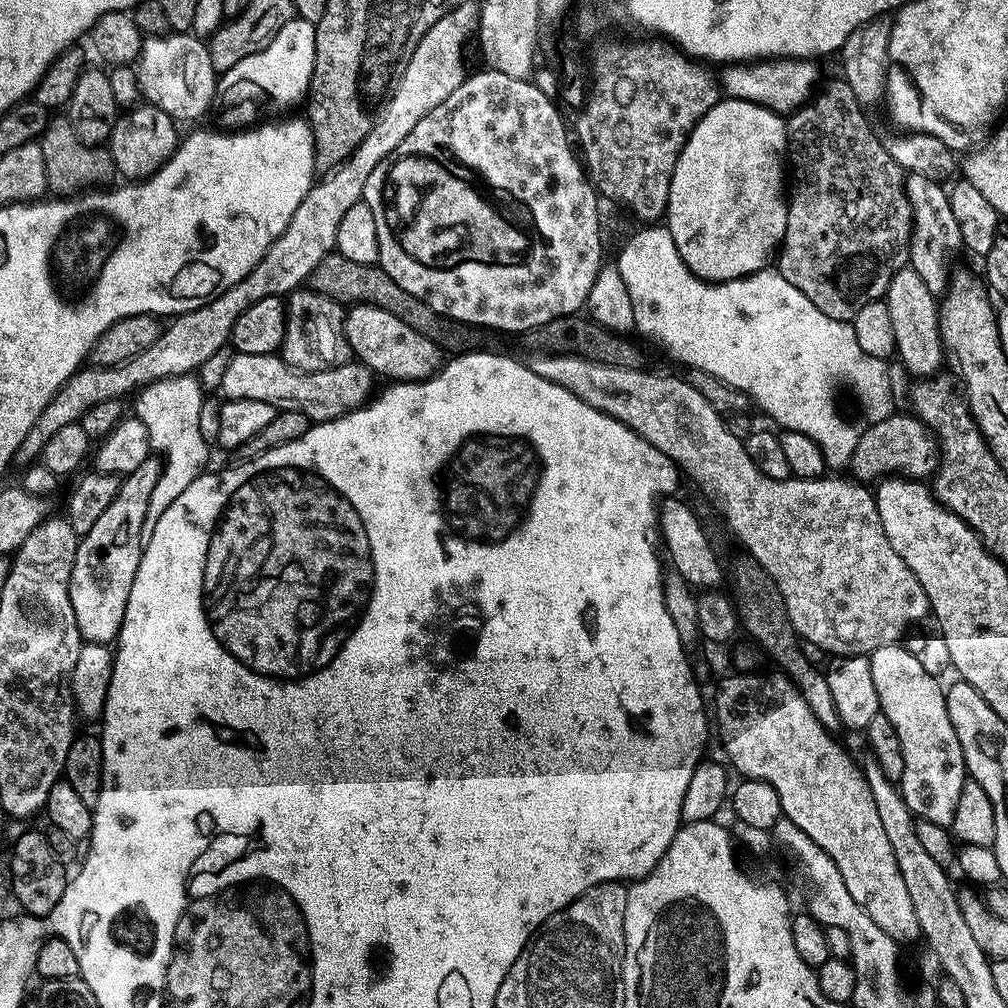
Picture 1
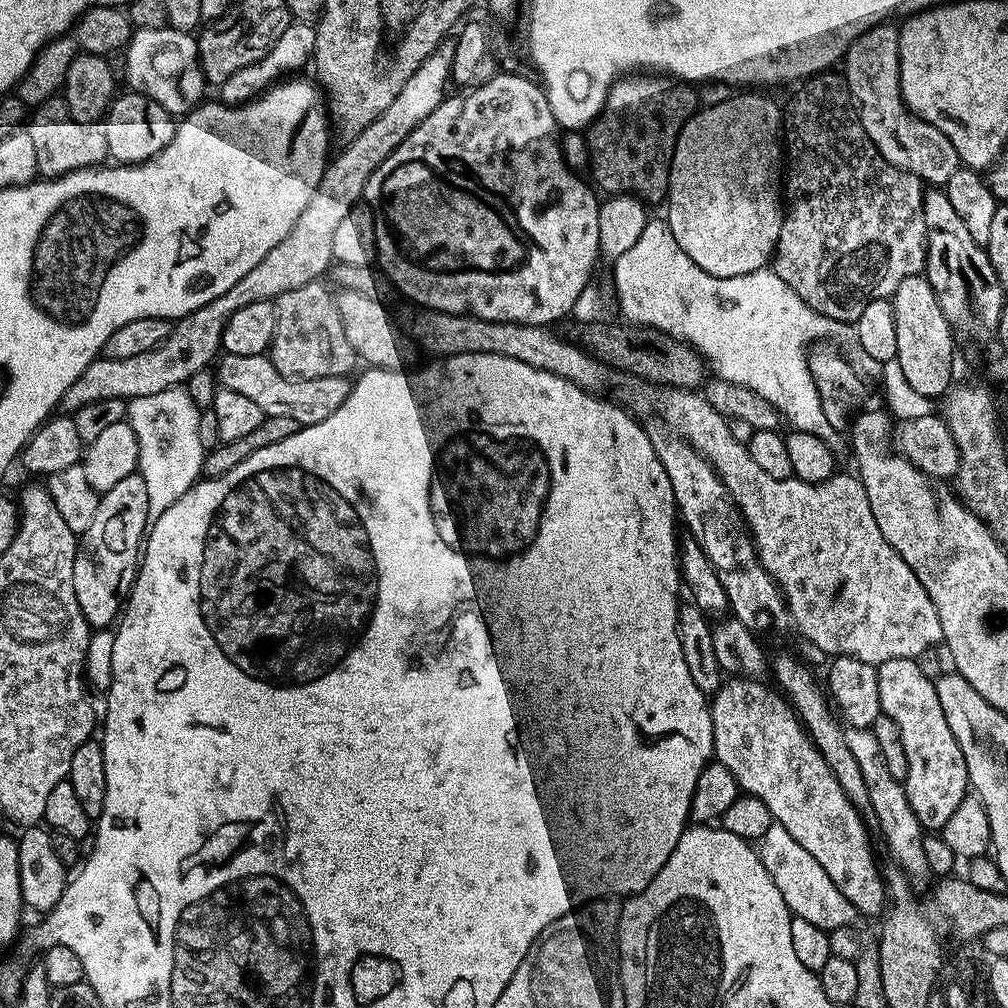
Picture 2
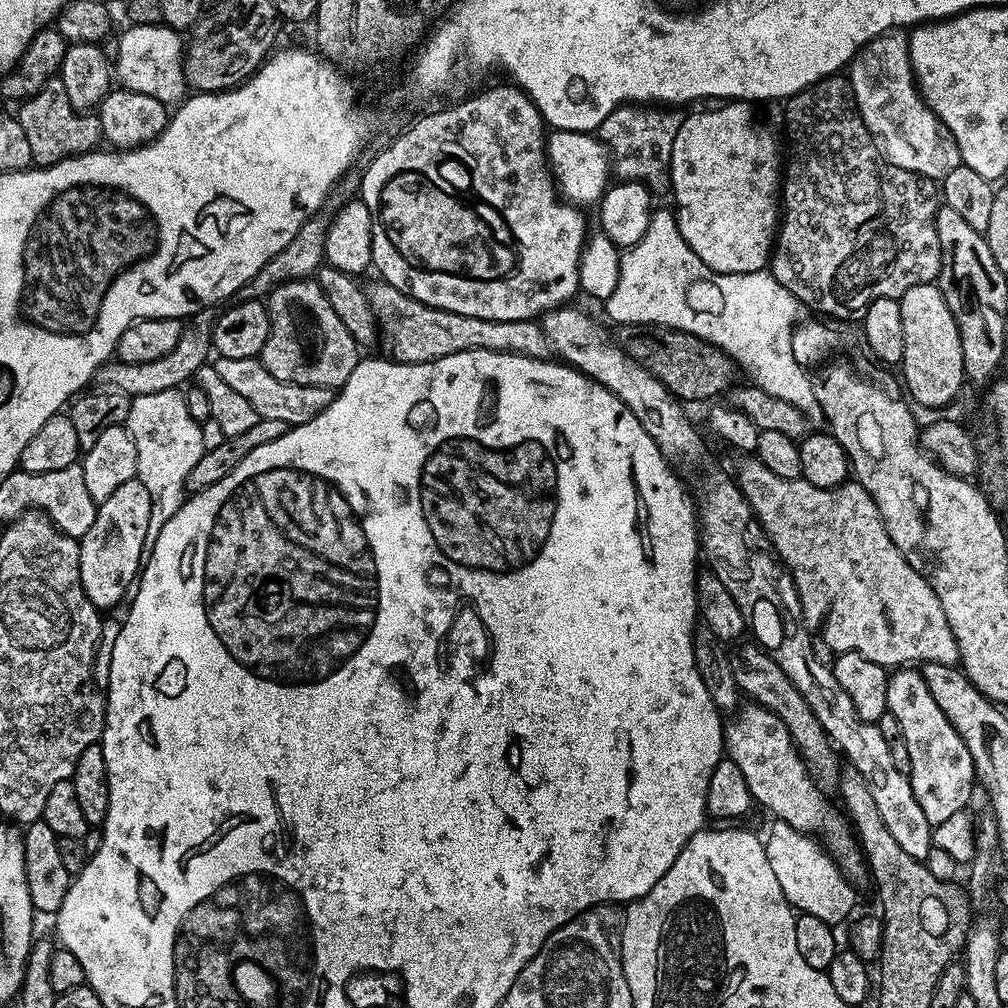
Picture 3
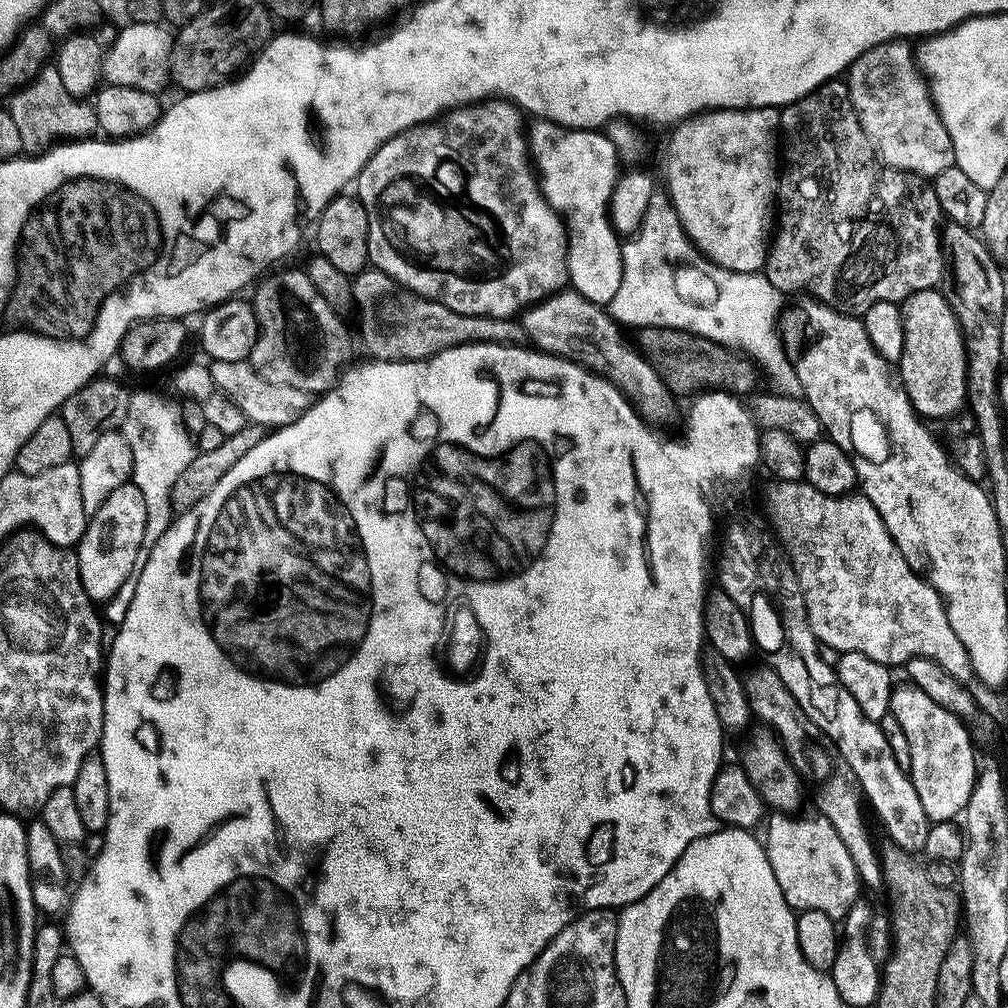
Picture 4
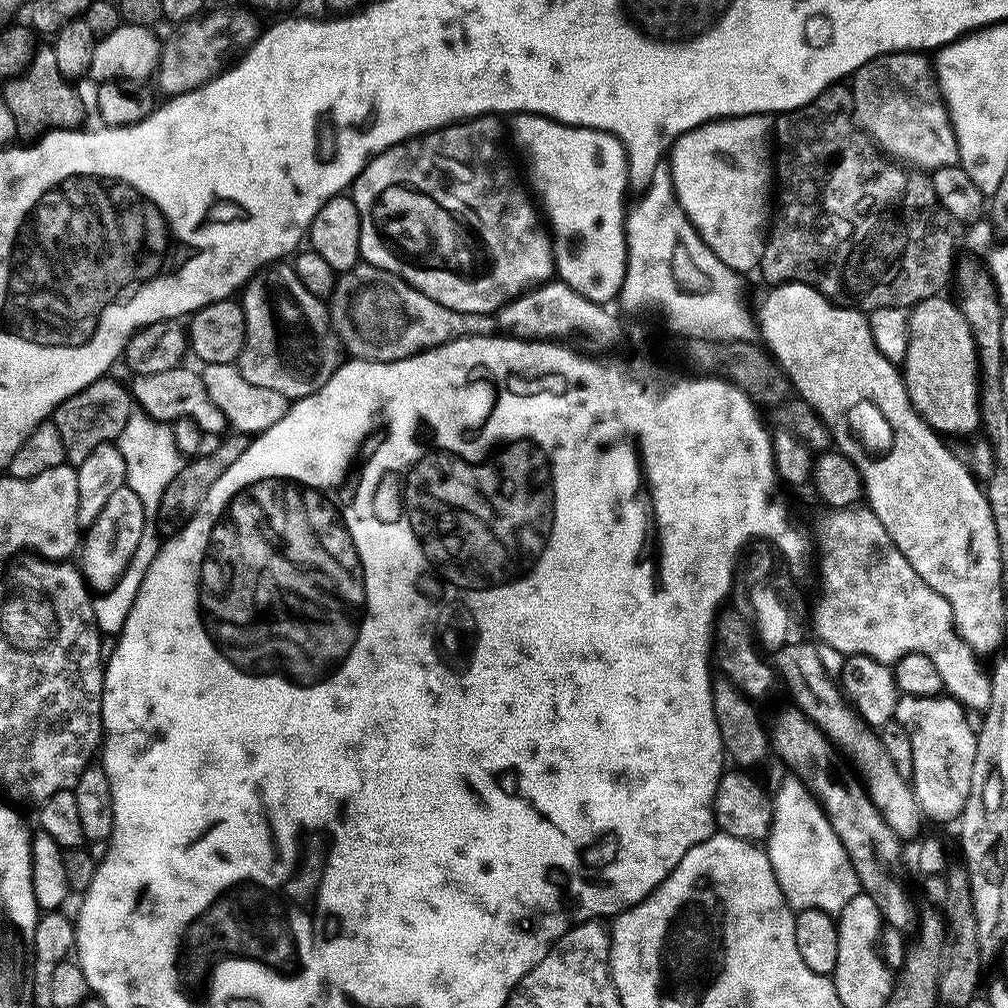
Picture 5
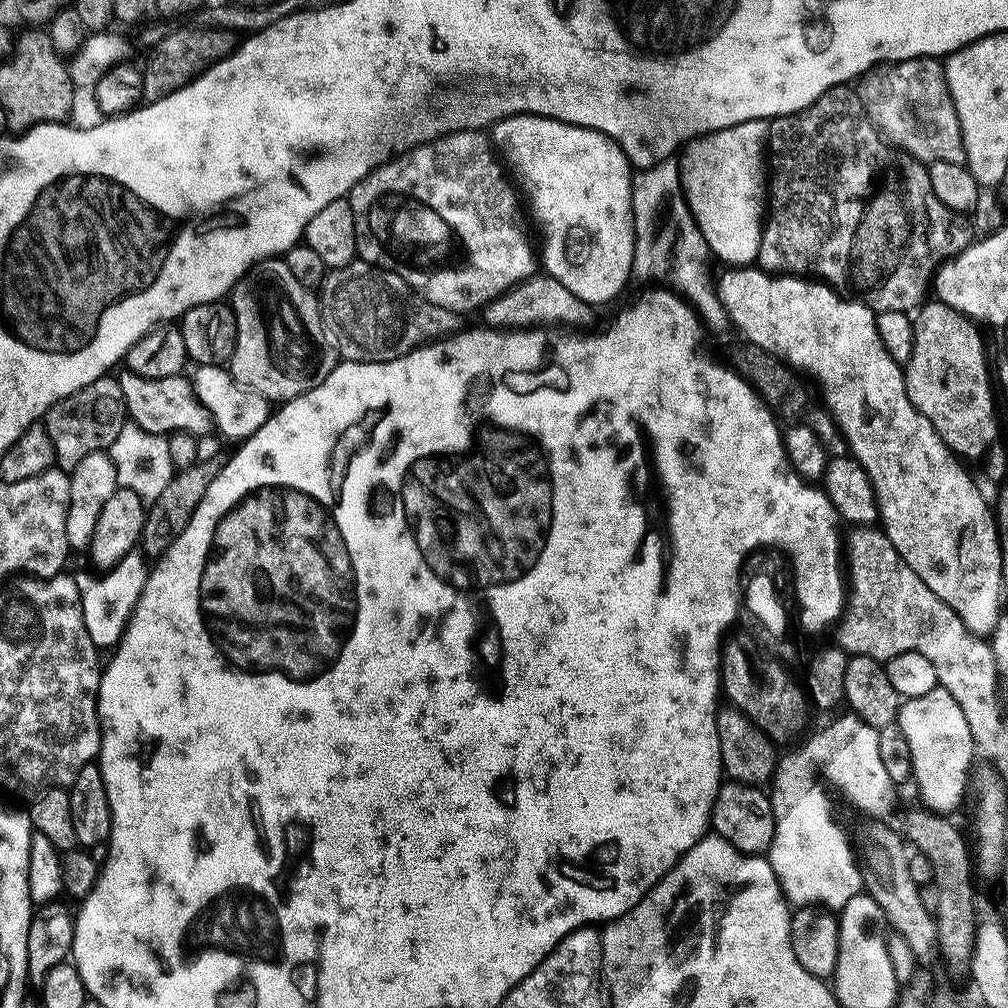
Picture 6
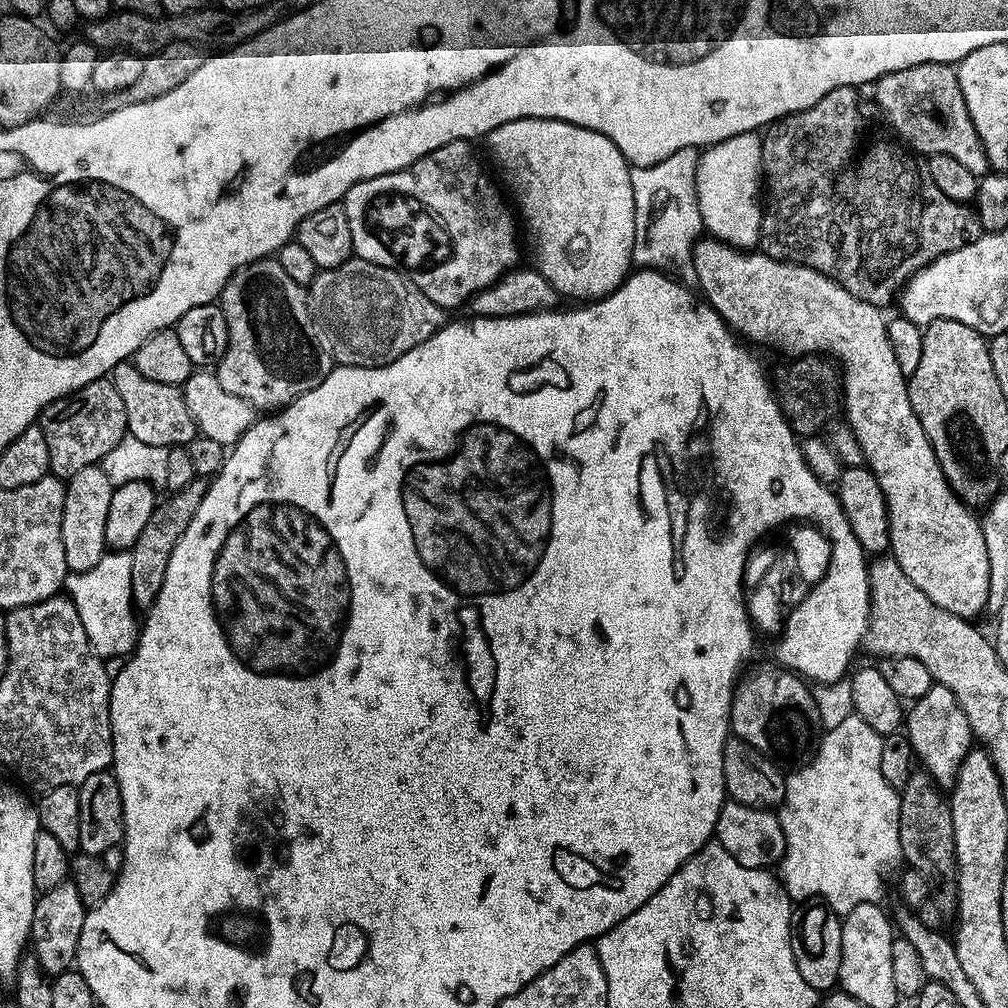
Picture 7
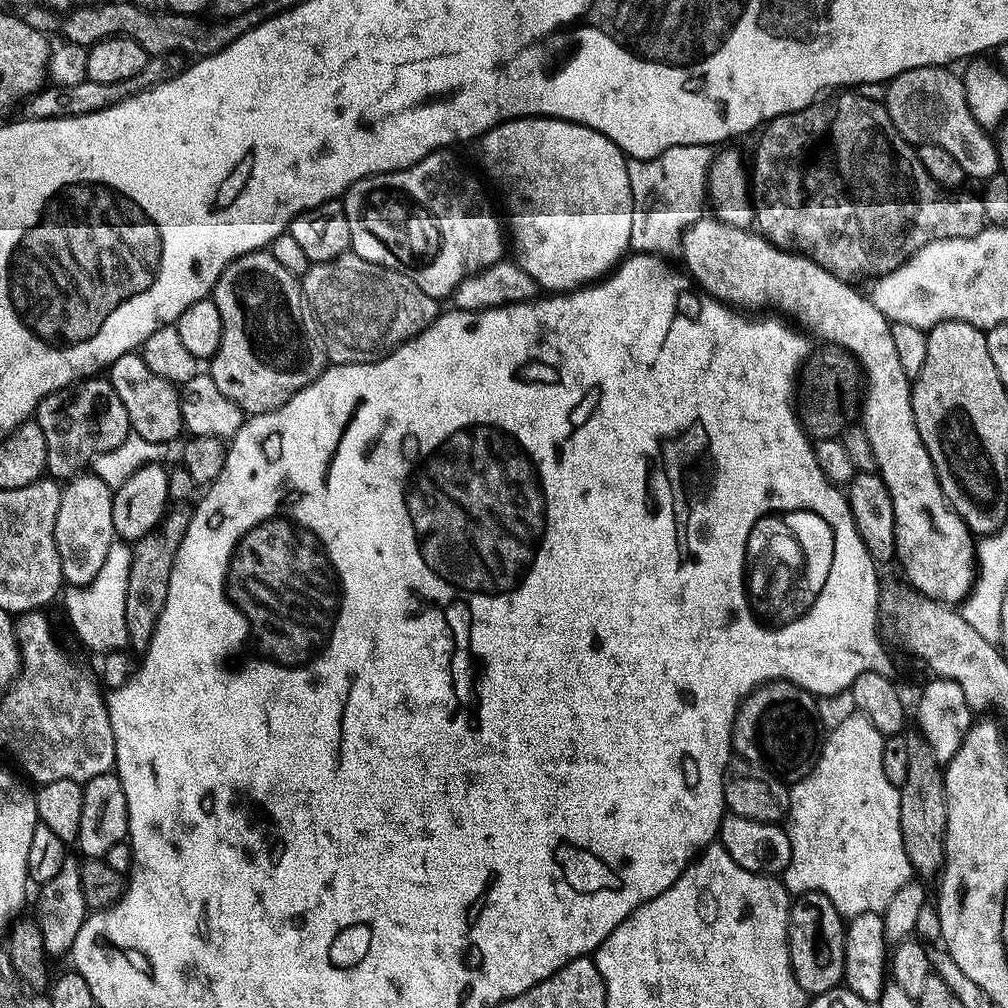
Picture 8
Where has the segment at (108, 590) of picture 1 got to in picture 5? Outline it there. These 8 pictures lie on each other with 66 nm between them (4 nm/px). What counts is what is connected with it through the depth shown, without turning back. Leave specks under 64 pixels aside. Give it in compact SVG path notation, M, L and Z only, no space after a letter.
M125 486L110 494L106 506L102 506L102 514L98 514L96 521L86 530L85 536L88 537L85 540L83 537L82 551L79 553L79 567L89 589L107 590L116 584L134 557L134 550L142 539L145 519L144 507L134 490Z

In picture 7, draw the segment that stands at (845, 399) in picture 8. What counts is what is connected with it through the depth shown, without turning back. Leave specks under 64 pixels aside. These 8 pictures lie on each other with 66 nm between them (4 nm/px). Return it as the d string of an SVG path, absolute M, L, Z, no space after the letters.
M800 354L793 360L796 361L781 374L780 381L775 381L776 401L797 437L823 433L842 408L842 373L824 354Z

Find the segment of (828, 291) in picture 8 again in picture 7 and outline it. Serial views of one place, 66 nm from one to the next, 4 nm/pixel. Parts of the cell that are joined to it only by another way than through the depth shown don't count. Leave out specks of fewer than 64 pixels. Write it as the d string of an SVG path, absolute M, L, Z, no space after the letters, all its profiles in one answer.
M715 238L697 240L696 245L692 248L692 271L694 280L700 283L701 289L699 288L699 291L702 293L703 299L707 300L708 305L728 323L729 328L735 330L741 337L749 336L749 338L744 338L749 341L761 340L764 344L777 344L782 351L792 352L791 354L827 354L835 361L842 373L843 415L848 415L848 424L852 427L857 442L860 443L861 454L864 455L862 457L863 463L872 471L874 478L878 478L878 486L882 486L882 494L888 503L888 517L890 518L890 542L888 546L890 555L896 559L898 566L902 566L902 574L906 574L906 578L910 578L910 582L914 582L914 586L918 586L918 590L922 590L922 594L926 594L926 598L930 598L930 602L942 606L950 614L960 616L964 620L972 620L976 618L980 611L985 611L988 608L988 596L990 595L992 579L990 578L990 558L986 550L984 525L981 517L969 508L948 484L948 479L942 474L942 466L922 430L922 422L918 422L918 418L910 406L907 379L902 374L902 370L898 370L898 362L894 359L894 350L890 350L888 325L886 316L883 316L885 313L870 302L862 302L862 298L854 298L854 294L850 294L846 289L840 287L837 280L831 280L830 277L818 270L807 268L801 264L791 264L785 260L775 260L759 250L734 248L732 245L723 244Z

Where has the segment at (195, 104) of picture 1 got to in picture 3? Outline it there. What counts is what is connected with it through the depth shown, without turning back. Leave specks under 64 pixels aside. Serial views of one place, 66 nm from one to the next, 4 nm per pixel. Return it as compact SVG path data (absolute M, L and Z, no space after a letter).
M133 24L125 29L116 48L116 60L114 56L115 79L120 79L123 87L138 94L150 94L150 98L158 98L166 106L179 105L189 91L188 81L184 78L186 44L181 33L160 24Z

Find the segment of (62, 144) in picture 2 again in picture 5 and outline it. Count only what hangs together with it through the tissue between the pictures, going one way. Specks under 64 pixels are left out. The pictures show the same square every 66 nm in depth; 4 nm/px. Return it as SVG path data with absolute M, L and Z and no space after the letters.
M52 46L37 47L31 53L26 67L19 74L3 81L2 98L14 116L17 137L39 138L53 130L72 130L84 116L80 96L71 88L69 77L58 70L55 50Z

